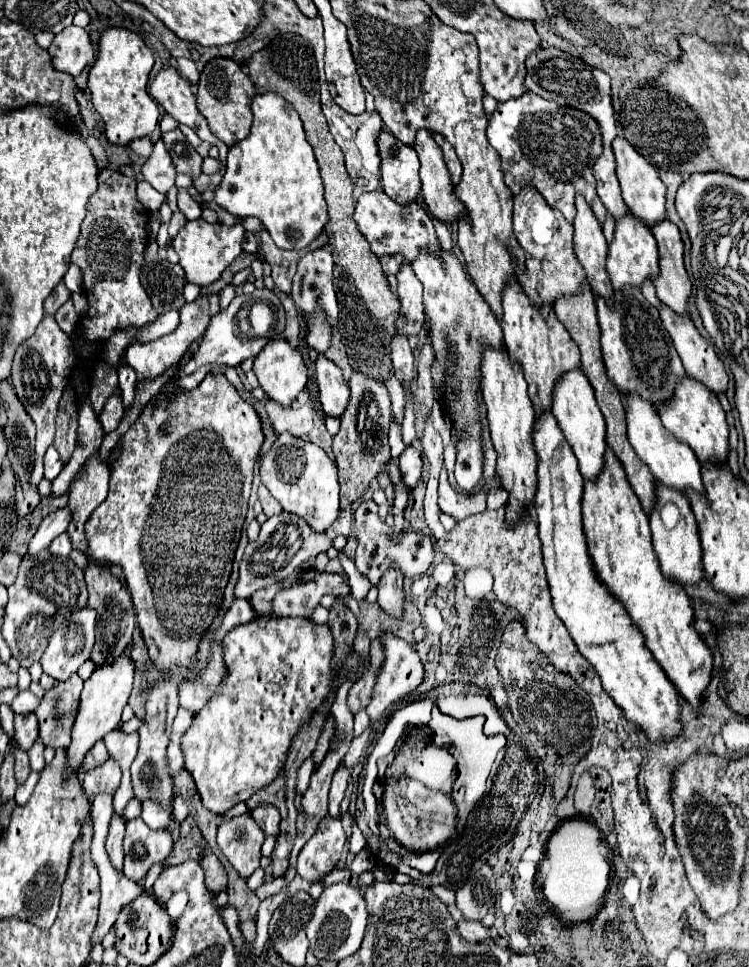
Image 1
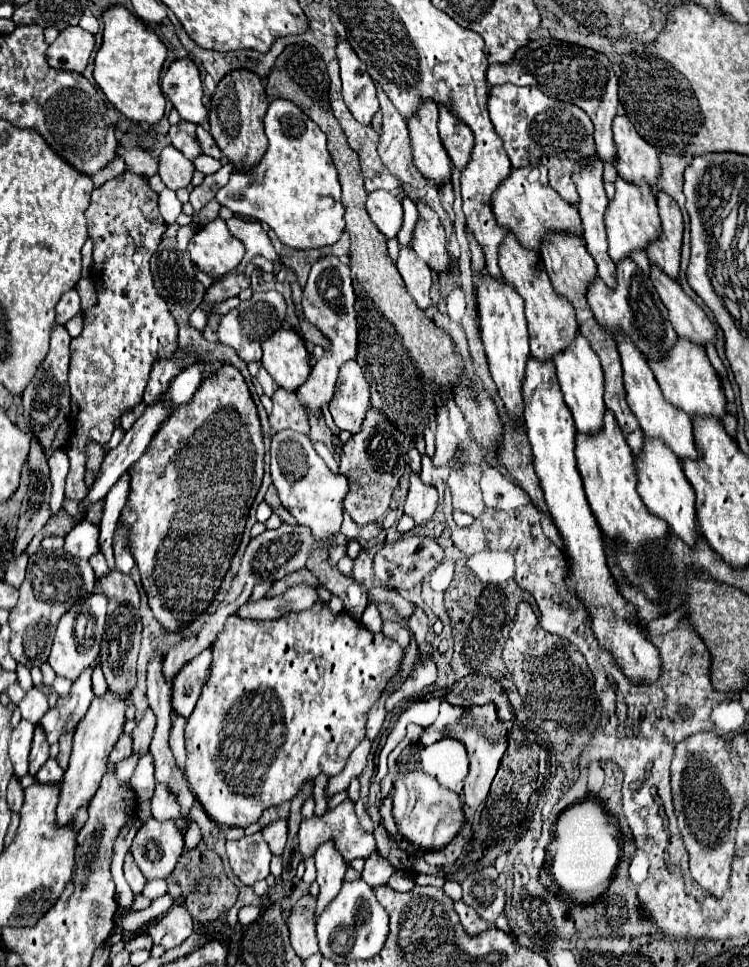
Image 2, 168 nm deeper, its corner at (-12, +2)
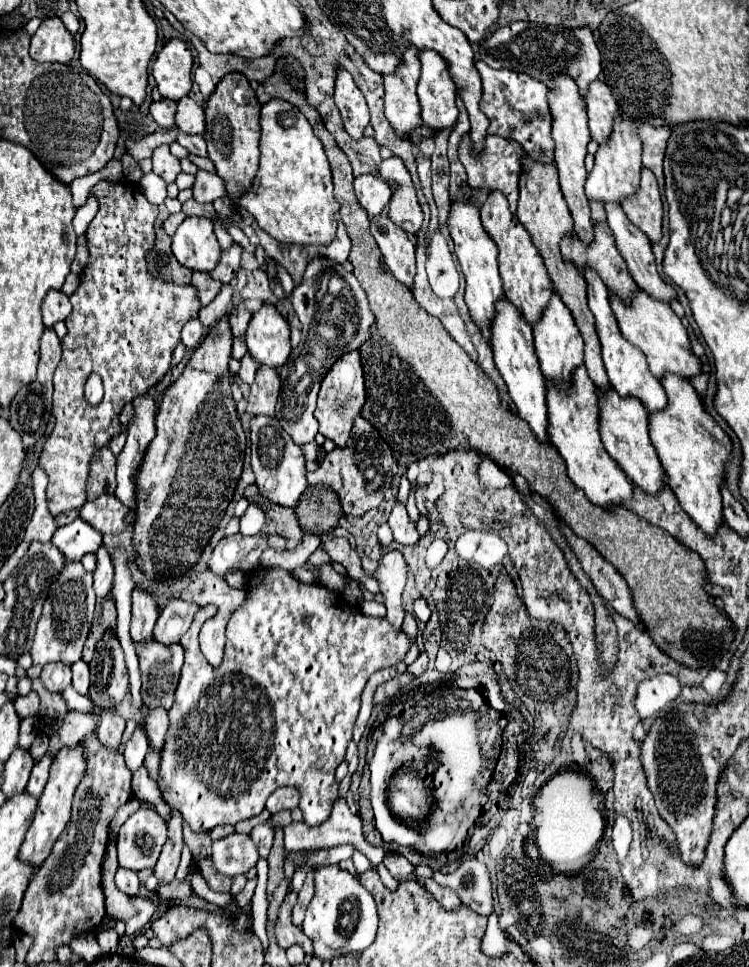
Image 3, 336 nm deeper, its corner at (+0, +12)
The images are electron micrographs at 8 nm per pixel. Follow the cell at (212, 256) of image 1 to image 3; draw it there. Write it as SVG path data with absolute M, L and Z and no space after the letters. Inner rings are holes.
M189 215L173 235L173 255L179 263L193 271L209 273L221 257L221 247L213 233L213 223L207 217Z

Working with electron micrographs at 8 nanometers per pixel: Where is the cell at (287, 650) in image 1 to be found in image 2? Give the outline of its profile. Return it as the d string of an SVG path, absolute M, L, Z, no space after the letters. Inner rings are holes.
M319 603L319 607L311 607L311 611L283 615L273 621L255 621L255 619L243 619L239 615L231 615L225 623L225 629L213 641L213 647L219 649L219 653L215 655L215 665L211 667L211 679L205 683L203 693L197 701L197 707L187 719L187 727L185 727L185 745L187 745L185 773L187 773L189 789L193 791L197 801L203 805L207 815L219 825L229 825L229 827L247 827L255 823L255 819L259 819L265 807L289 801L291 797L295 797L295 791L307 779L315 779L319 773L325 773L327 777L339 775L351 751L363 741L369 709L379 699L379 691L383 691L391 675L395 675L399 659L401 659L401 649L395 641L387 639L383 633L367 631L359 621L355 623L355 619L351 619L347 613L329 615L327 603Z

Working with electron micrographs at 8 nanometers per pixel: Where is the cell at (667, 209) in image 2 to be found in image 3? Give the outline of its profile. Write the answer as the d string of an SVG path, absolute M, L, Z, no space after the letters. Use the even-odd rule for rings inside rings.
M641 169L641 183L635 195L621 201L627 217L651 239L661 239L661 219L663 219L663 203L657 187L657 179L649 169Z

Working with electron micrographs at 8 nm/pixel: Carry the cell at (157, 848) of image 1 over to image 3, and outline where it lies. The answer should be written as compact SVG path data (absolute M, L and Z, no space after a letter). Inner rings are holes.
M137 809L123 825L117 837L119 865L141 871L153 869L167 841L167 825L153 809Z

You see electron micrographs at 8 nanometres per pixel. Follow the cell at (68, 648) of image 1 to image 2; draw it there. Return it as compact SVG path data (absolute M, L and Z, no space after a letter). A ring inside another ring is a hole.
M93 593L89 599L79 603L79 607L71 607L67 615L59 621L55 643L49 655L49 665L53 671L69 681L75 681L83 669L87 669L99 655L103 625L105 625L105 609L107 609L107 597L103 593Z

